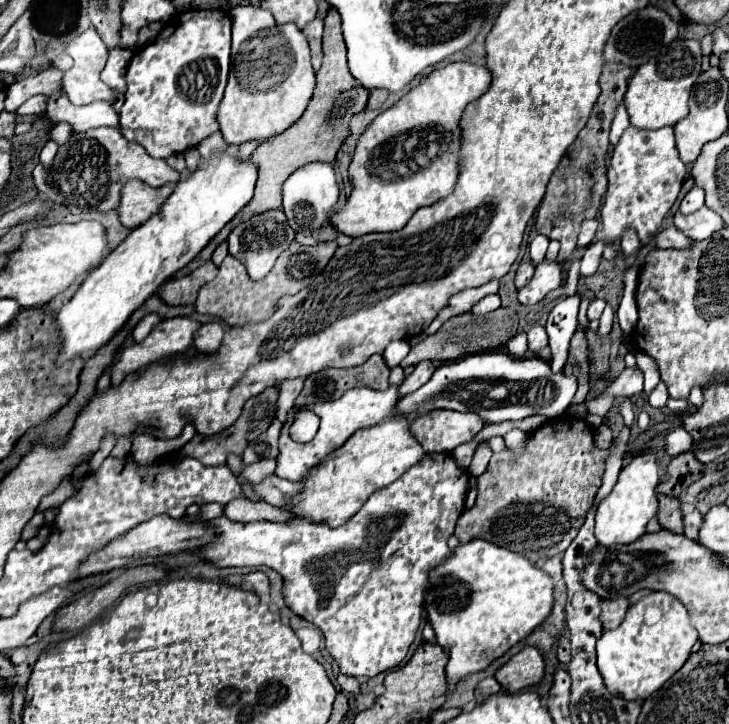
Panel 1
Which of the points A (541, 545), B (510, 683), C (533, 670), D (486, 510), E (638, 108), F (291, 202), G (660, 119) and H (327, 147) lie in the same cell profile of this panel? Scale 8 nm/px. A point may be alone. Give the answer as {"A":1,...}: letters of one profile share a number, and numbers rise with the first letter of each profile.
{"A":1,"B":2,"C":2,"D":1,"E":3,"F":4,"G":3,"H":5}

